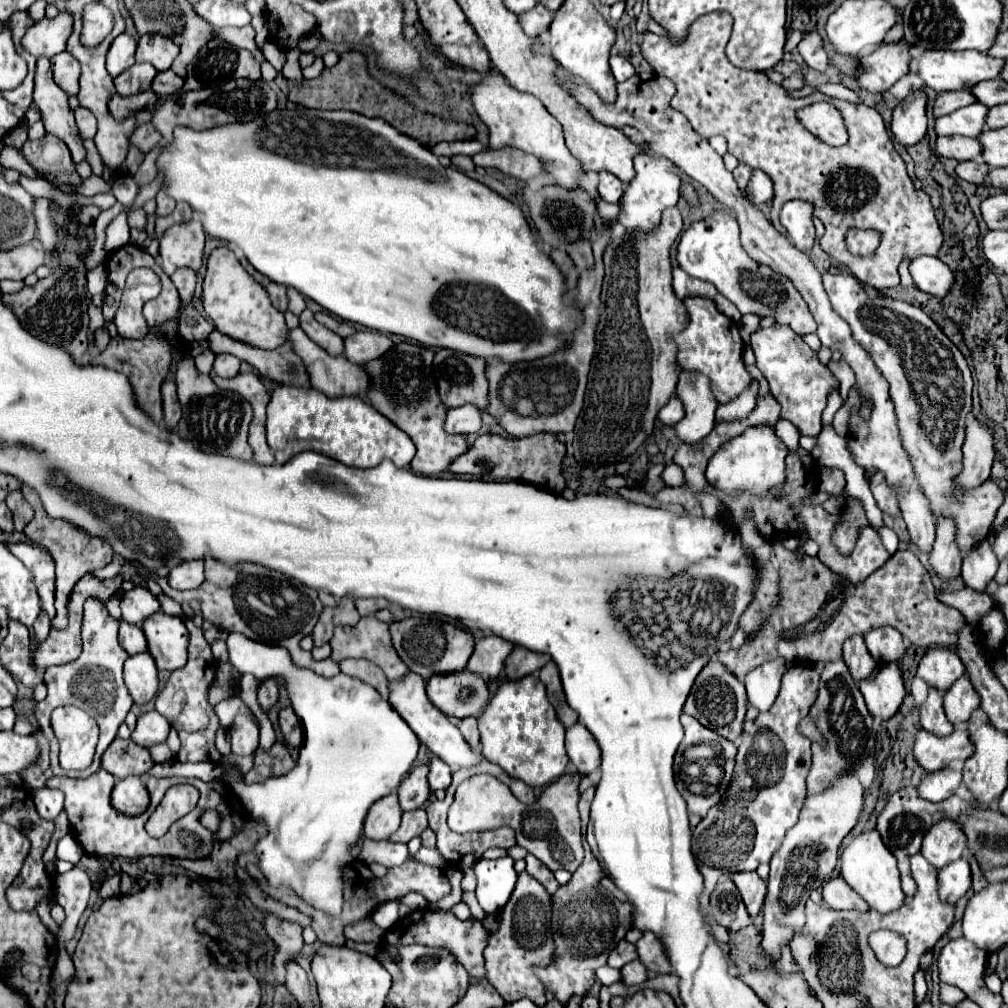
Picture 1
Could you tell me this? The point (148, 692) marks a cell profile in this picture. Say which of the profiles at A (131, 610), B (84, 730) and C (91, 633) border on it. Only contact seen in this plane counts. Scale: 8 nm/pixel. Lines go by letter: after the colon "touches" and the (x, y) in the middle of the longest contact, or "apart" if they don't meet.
A: apart
B: apart
C: touches (124, 681)

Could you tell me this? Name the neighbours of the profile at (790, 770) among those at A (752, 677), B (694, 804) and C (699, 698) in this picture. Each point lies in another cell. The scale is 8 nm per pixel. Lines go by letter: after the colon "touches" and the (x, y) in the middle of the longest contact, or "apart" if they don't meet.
A: touches (778, 691)
B: touches (714, 805)
C: touches (742, 729)

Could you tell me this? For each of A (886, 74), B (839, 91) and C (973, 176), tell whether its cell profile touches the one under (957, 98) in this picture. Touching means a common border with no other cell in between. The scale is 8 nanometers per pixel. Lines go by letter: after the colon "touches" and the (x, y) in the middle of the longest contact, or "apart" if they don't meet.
A: apart
B: apart
C: apart

